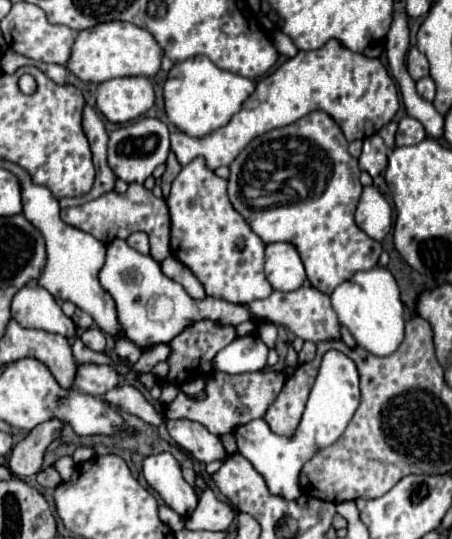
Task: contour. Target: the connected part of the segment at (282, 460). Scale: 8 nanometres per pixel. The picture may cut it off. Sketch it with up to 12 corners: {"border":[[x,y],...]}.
{"border":[[339,350],[321,360],[291,438],[263,418],[235,430],[239,454],[271,494],[295,500],[315,450],[345,432],[359,370]]}

